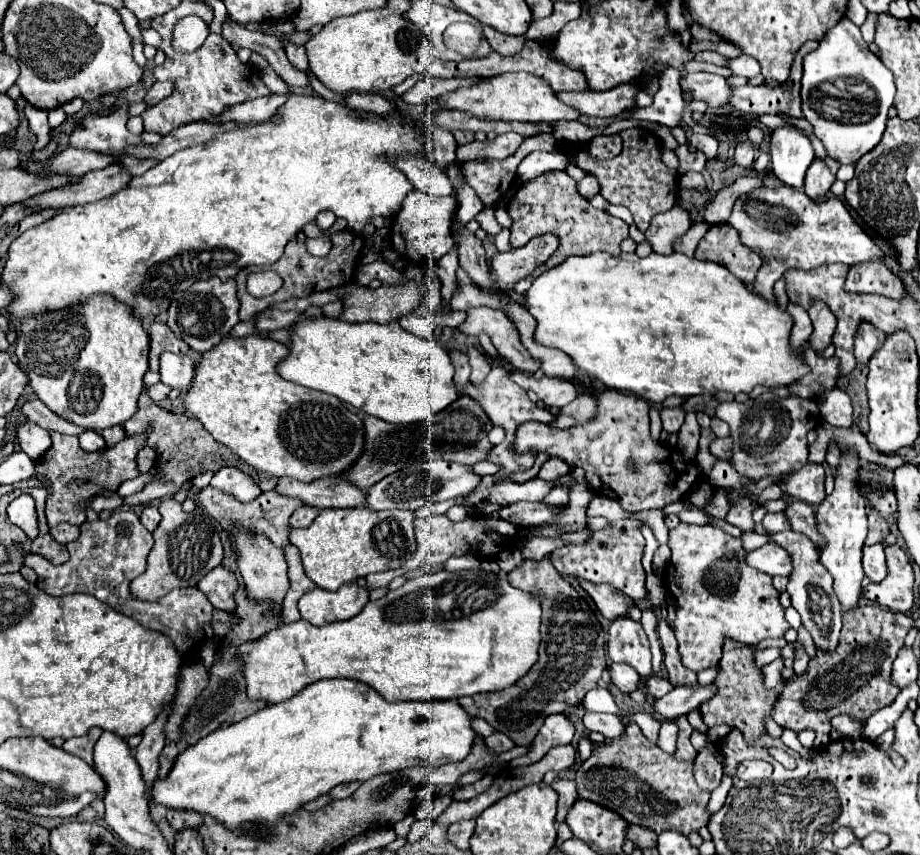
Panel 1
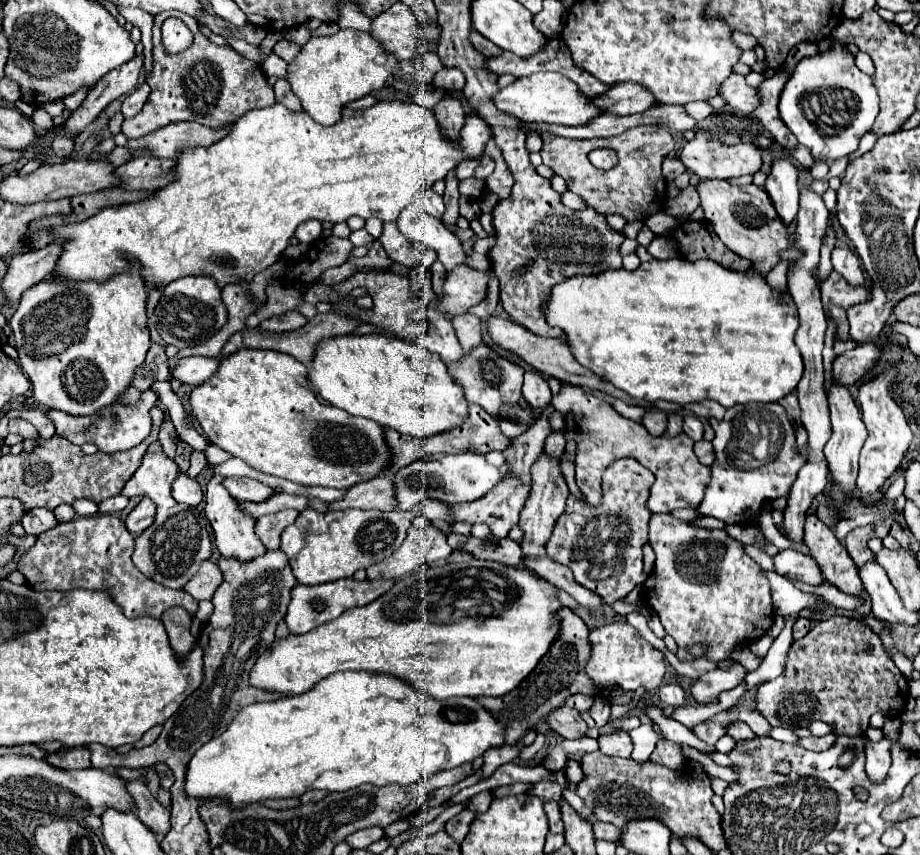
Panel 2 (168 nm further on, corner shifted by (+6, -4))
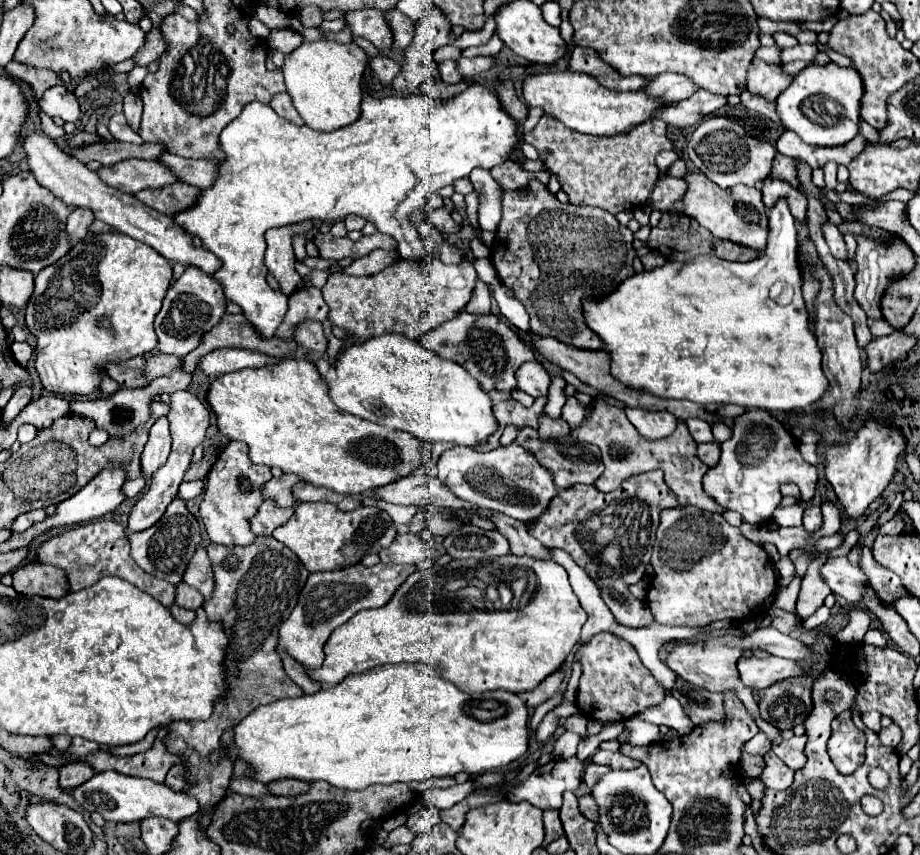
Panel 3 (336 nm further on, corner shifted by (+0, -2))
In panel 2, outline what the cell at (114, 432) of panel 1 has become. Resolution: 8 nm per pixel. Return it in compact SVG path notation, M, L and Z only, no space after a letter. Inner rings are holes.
M148 390L142 394L140 402L136 406L122 406L120 402L108 406L100 416L96 418L76 418L68 416L58 410L46 410L48 418L52 418L52 424L56 426L56 432L66 438L68 442L82 446L84 442L92 442L98 446L100 452L120 452L120 450L130 450L136 444L140 444L148 434L150 434L150 414L148 410L156 404L158 396L156 392Z

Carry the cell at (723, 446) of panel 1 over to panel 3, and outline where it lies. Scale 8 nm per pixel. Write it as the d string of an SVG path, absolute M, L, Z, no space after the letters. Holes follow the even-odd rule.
M710 442L710 444L698 444L698 458L704 464L708 464L710 468L716 466L718 460L720 460L720 444L714 444L714 442Z

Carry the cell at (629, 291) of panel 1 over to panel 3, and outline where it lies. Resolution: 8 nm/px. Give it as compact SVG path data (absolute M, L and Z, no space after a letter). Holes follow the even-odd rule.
M780 200L770 212L768 212L768 220L770 220L770 236L768 236L768 244L766 250L752 262L728 262L722 260L718 256L698 256L690 262L666 262L662 268L656 268L652 272L642 272L642 274L634 274L632 278L628 278L626 282L622 282L610 296L606 296L600 302L590 302L584 300L584 316L586 316L586 324L588 328L592 328L594 332L598 332L598 336L602 338L606 350L612 354L612 374L616 380L624 382L630 388L638 388L644 390L648 394L660 396L660 398L676 398L676 400L690 400L696 404L740 404L746 408L762 408L768 412L794 412L794 410L804 410L810 404L818 402L824 392L828 390L828 380L822 372L822 352L816 344L816 336L810 330L810 316L802 298L802 278L800 278L800 268L798 268L798 254L796 254L796 224L792 214L788 212L786 200ZM776 284L788 284L792 288L792 302L782 306L778 302L774 302L770 298L770 288Z

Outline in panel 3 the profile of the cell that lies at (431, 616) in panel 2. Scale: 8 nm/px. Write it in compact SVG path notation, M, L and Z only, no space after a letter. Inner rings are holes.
M510 554L510 556L500 556L498 560L454 560L454 562L450 562L448 566L434 566L434 568L430 568L430 570L416 570L416 572L394 592L394 596L390 598L390 602L388 602L386 606L374 608L374 610L360 610L360 612L358 612L356 616L352 616L346 624L342 624L340 628L336 628L336 632L332 632L330 640L328 640L326 646L324 646L326 660L324 660L322 668L312 670L312 672L308 670L308 676L314 678L314 680L318 680L322 686L336 686L336 684L340 684L346 676L350 676L350 674L364 674L364 672L372 670L374 666L382 666L382 664L390 664L390 662L432 662L432 664L438 664L438 666L442 668L442 676L444 676L446 680L450 680L452 684L456 684L456 686L458 686L460 690L464 690L464 692L490 692L490 690L504 688L504 690L510 690L510 692L520 694L520 692L534 690L546 676L550 676L554 670L560 670L560 668L562 668L562 664L566 662L568 654L574 650L574 646L576 646L578 640L580 640L580 630L582 630L586 618L588 618L588 614L584 612L584 608L580 606L576 594L572 592L572 586L570 586L570 582L568 582L566 570L564 570L560 564L552 562L552 560L534 560L532 556L514 556L514 554ZM502 568L514 568L514 580L518 580L518 578L528 578L528 584L530 584L530 586L528 586L528 592L524 594L524 596L528 596L528 600L526 600L526 598L518 598L518 608L512 608L512 606L508 608L508 606L504 606L502 600L500 600L496 582L500 582L498 576L502 576L504 580L506 580L506 576L508 576L508 574L504 574Z

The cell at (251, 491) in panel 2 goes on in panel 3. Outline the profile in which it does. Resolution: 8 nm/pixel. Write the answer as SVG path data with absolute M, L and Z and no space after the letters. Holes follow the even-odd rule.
M284 474L282 478L272 478L264 488L262 488L262 496L264 498L274 498L278 506L290 506L294 508L298 504L298 500L294 500L294 484L302 482L300 476L294 474Z

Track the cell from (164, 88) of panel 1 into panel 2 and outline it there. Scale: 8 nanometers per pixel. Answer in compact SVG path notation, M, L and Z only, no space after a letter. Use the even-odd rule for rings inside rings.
M142 84L132 94L128 94L126 100L122 102L122 114L124 114L124 118L132 118L134 114L138 114L142 110L144 102L148 100L148 94L150 94L150 86L148 84Z

